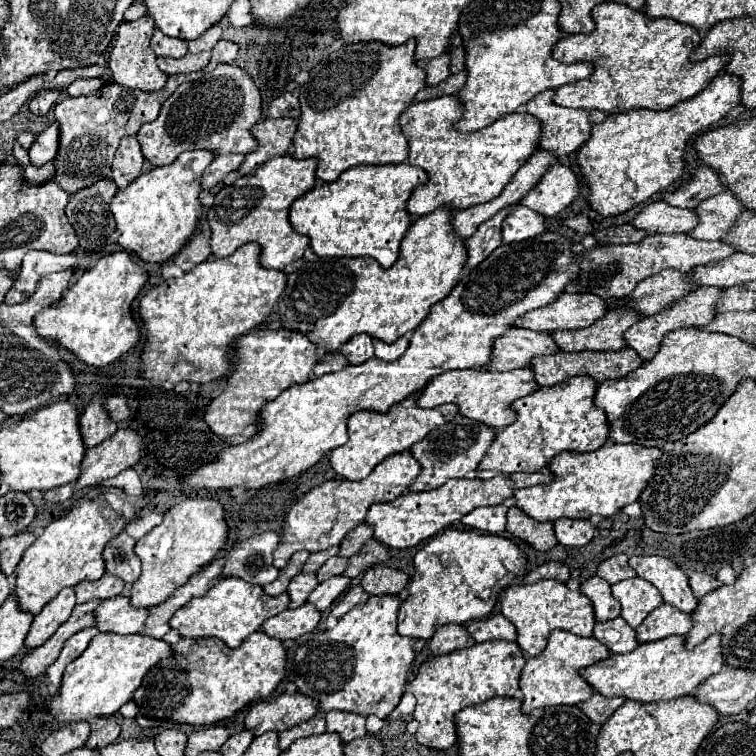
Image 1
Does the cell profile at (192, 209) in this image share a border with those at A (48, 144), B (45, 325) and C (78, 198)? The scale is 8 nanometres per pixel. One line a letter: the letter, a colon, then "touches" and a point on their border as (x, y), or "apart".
A: apart
B: touches (132, 253)
C: touches (112, 212)

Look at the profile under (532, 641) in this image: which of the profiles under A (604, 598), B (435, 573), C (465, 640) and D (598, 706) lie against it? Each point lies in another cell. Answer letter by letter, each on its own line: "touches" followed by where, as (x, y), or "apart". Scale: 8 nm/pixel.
A: touches (591, 604)
B: touches (505, 588)
C: apart
D: apart

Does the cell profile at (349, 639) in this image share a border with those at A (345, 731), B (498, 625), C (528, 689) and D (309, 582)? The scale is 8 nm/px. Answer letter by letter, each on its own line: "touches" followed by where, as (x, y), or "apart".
A: touches (346, 711)
B: apart
C: apart
D: apart

